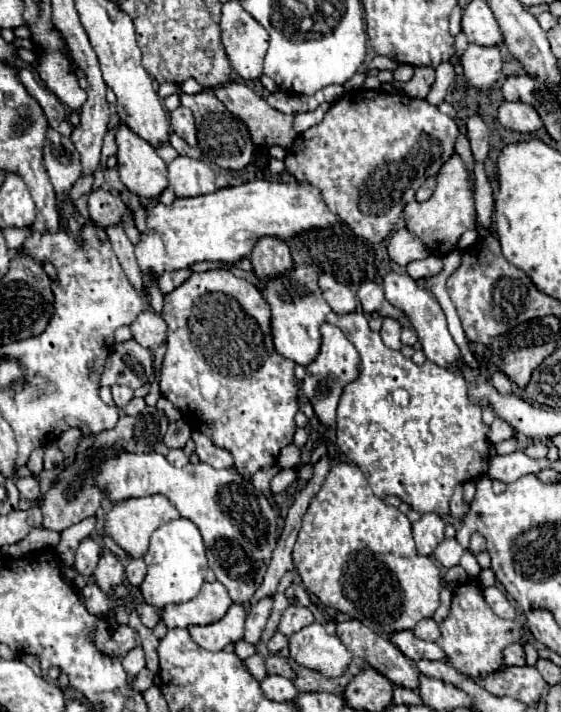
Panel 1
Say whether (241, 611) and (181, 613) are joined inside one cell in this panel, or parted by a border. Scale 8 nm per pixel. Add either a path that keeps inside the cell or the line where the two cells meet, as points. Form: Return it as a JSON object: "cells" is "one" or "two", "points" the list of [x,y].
{"cells":"two","points":[[187,629],[189,626],[208,626],[213,624],[213,622],[219,622],[234,603]]}

